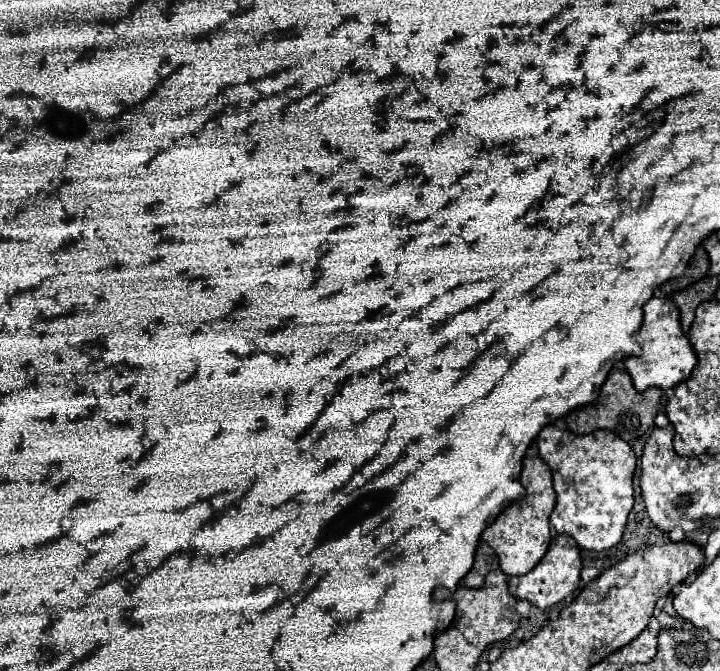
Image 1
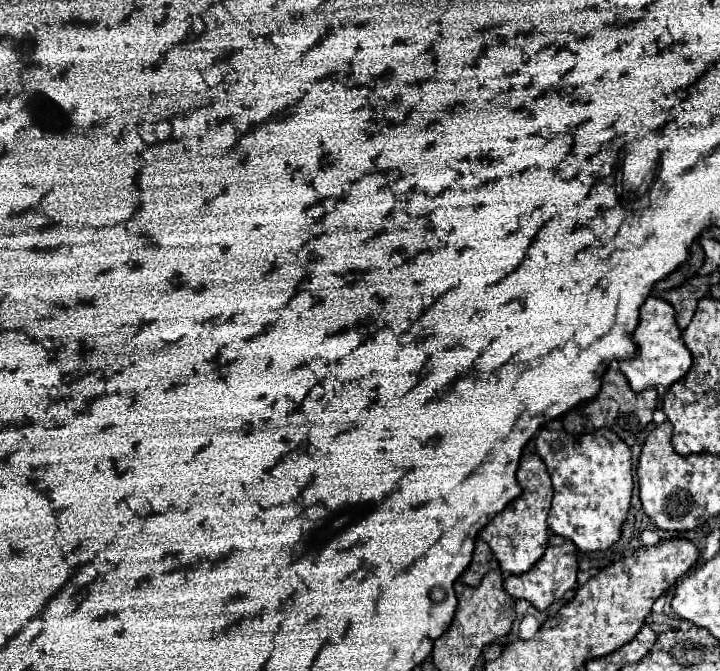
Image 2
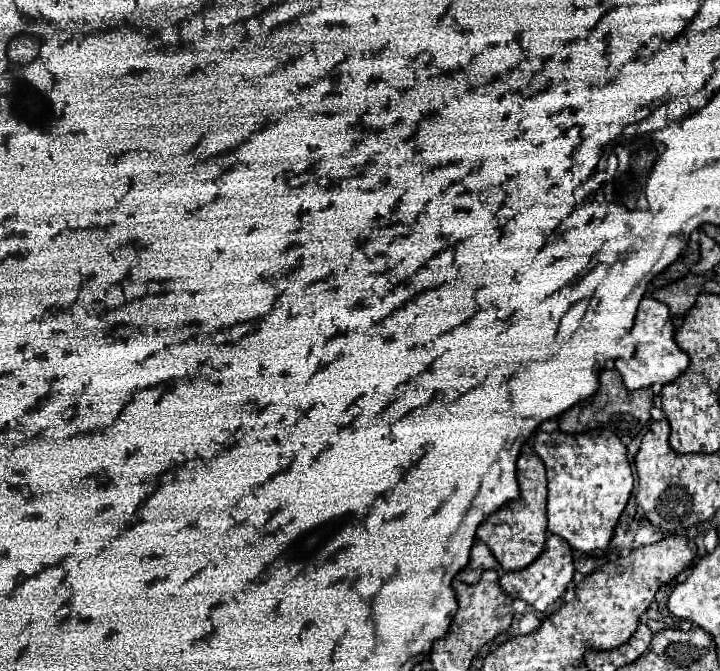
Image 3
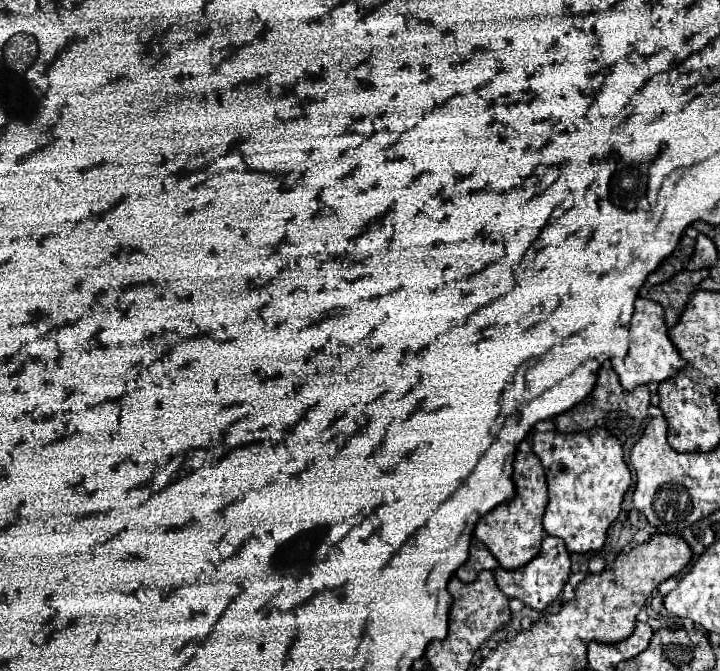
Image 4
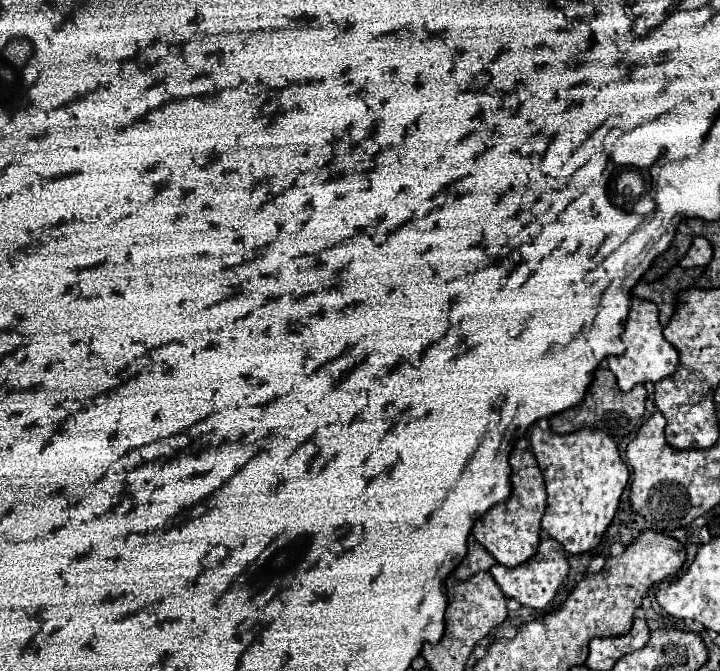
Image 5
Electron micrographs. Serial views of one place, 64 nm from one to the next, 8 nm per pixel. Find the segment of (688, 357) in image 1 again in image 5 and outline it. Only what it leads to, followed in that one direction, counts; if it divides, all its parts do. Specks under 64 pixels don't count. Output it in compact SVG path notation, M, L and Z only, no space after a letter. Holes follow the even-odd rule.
M636 296L632 298L622 342L626 346L624 354L608 358L608 368L616 376L616 382L624 392L628 392L632 386L642 382L658 382L670 376L678 366L678 350L662 336L662 326L658 322L658 308L654 302L648 302Z

